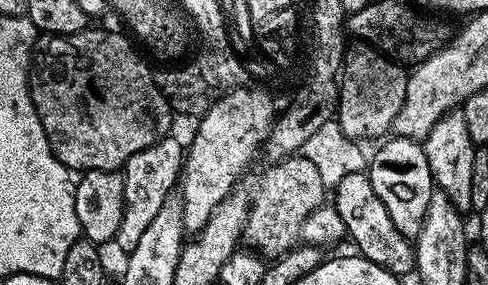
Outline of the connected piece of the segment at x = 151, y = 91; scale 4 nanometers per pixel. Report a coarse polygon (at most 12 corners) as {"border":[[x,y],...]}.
{"border":[[128,36],[36,38],[27,88],[66,170],[120,170],[175,110]]}

